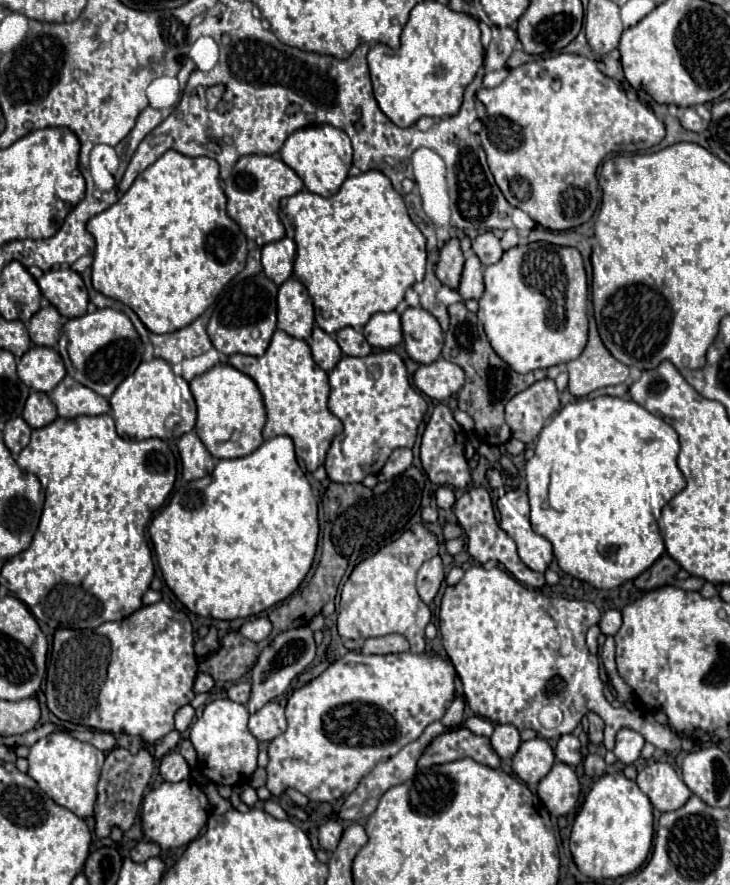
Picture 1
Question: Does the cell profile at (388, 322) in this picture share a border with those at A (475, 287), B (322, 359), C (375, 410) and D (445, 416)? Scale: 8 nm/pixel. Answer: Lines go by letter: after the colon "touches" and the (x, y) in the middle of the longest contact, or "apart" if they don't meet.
A: apart
B: apart
C: touches (383, 349)
D: apart

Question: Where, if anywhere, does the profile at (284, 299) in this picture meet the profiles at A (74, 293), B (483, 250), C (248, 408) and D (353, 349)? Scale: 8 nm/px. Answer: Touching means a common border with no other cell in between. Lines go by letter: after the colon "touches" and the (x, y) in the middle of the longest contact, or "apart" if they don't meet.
A: apart
B: apart
C: apart
D: apart

